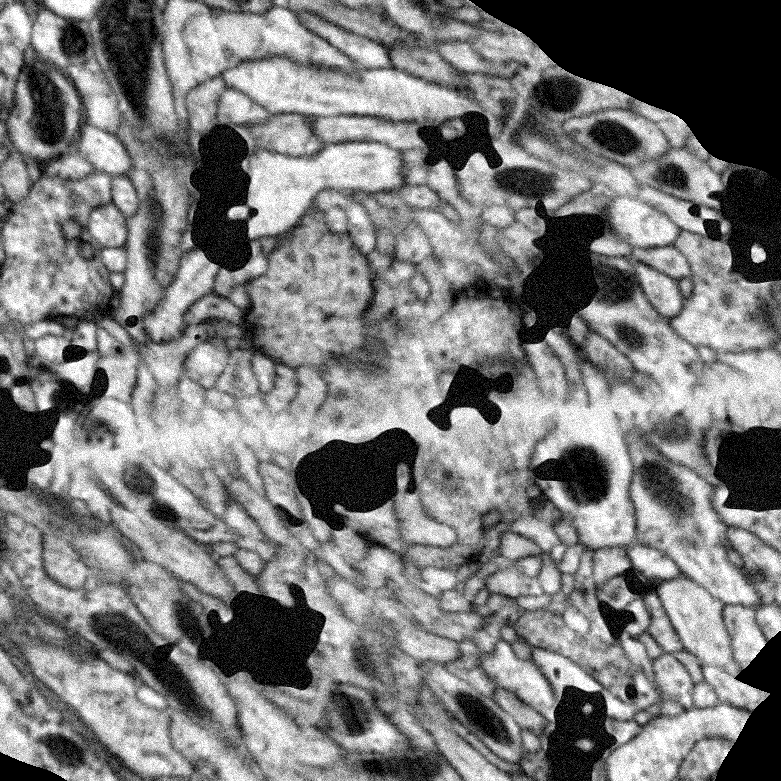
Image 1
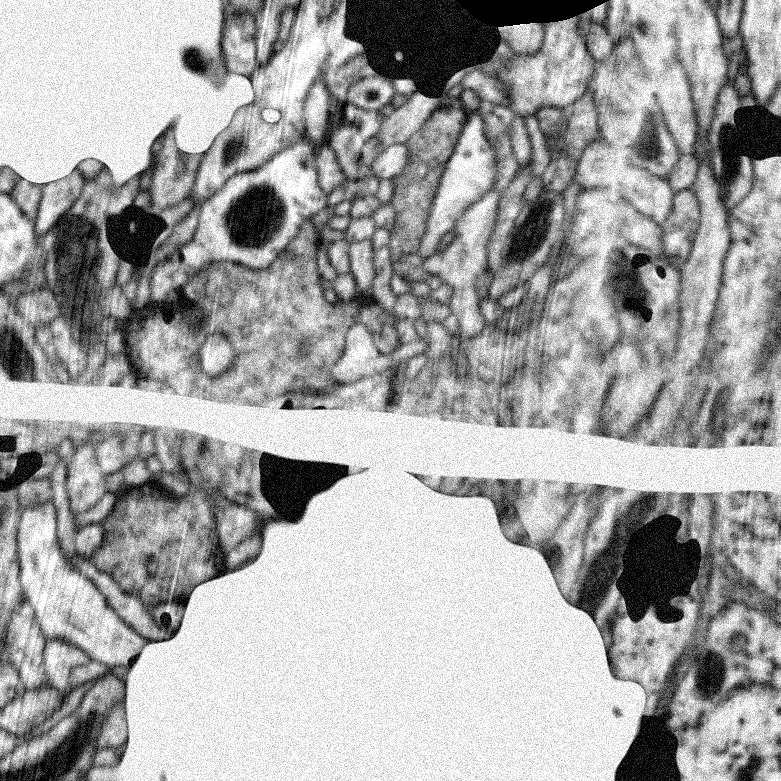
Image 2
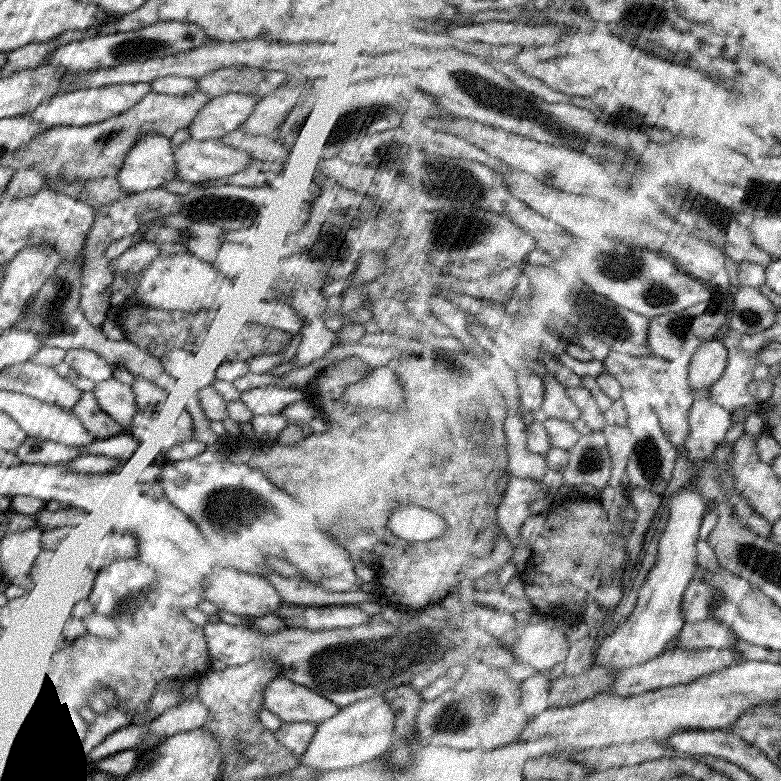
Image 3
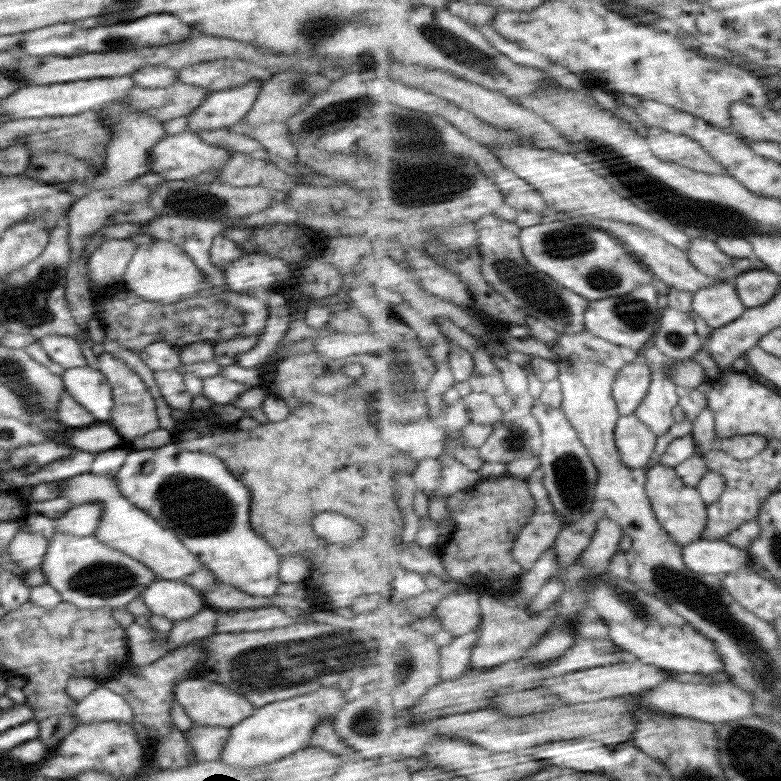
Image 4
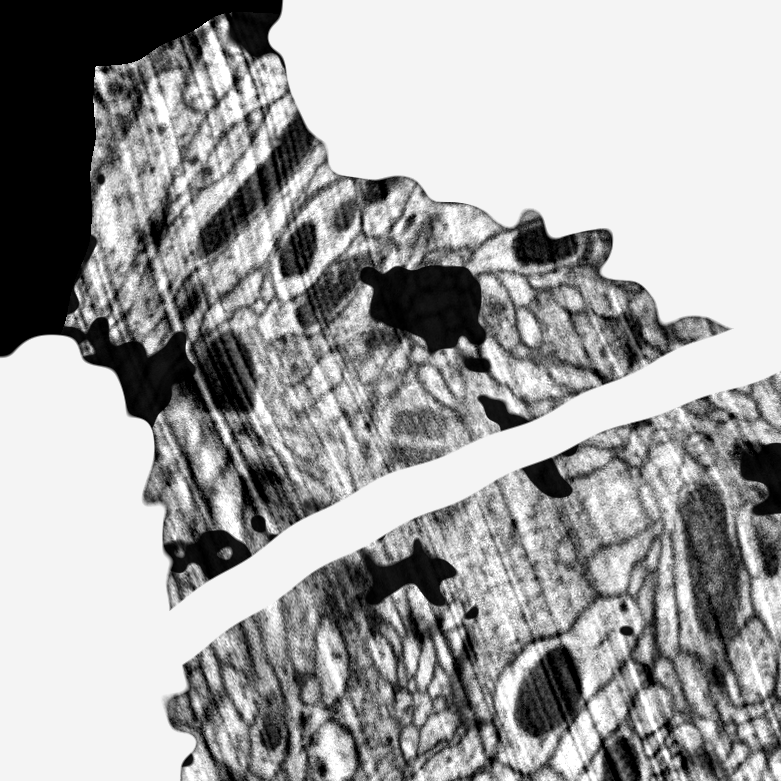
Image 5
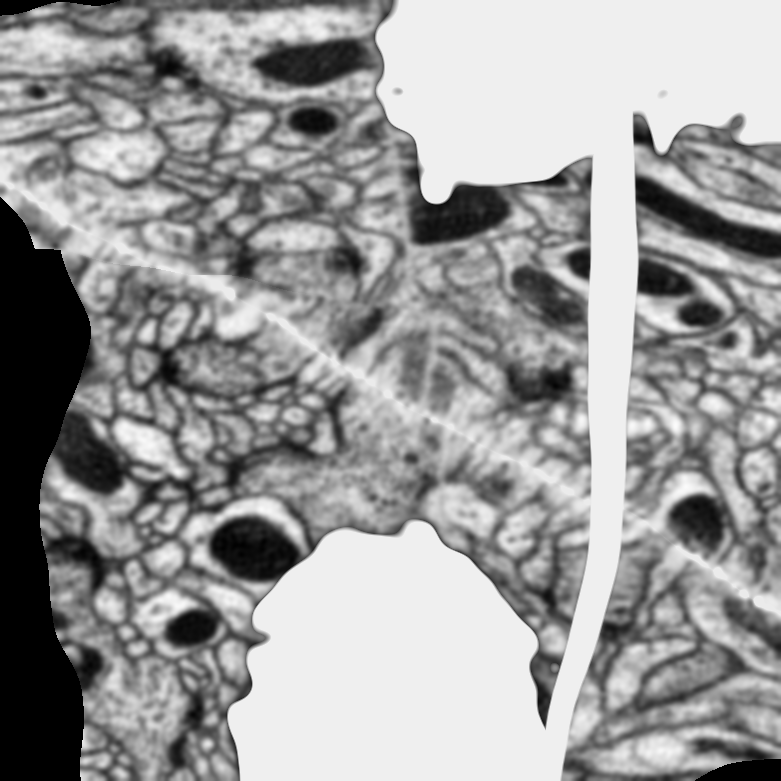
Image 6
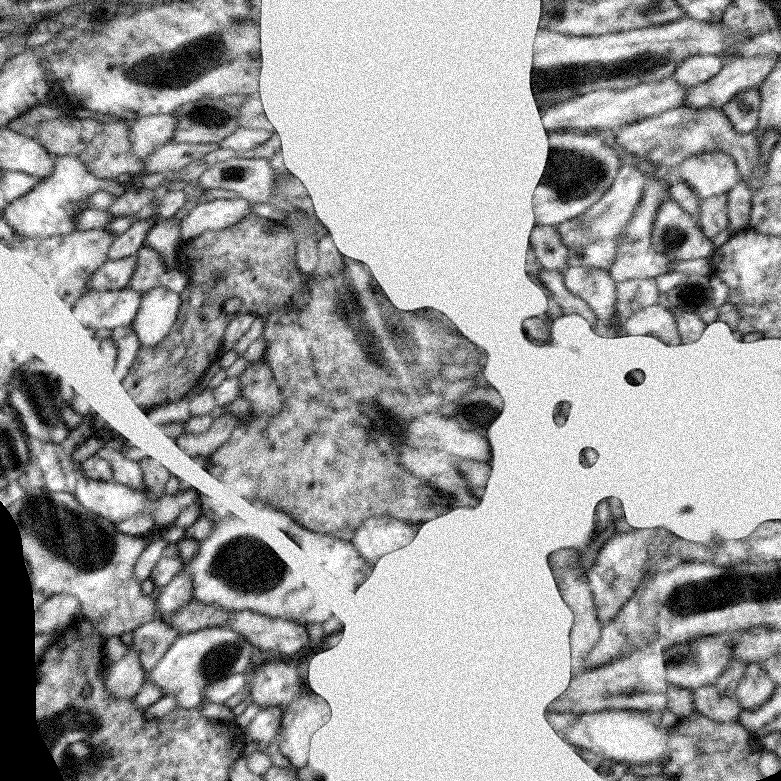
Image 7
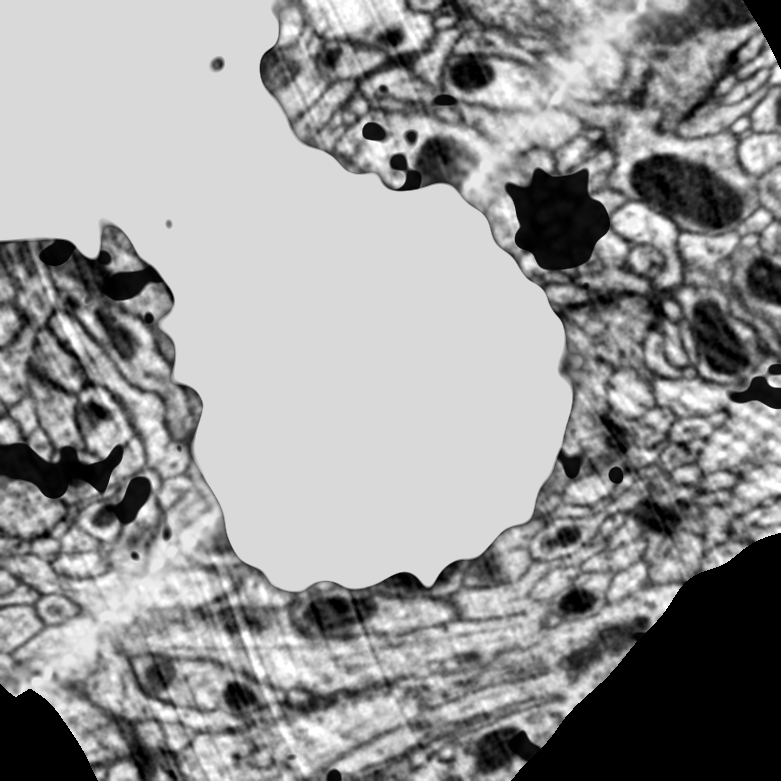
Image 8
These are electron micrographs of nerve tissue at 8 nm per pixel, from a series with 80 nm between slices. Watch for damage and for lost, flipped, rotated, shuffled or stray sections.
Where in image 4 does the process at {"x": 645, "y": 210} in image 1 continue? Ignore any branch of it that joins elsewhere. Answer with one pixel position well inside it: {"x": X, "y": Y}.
{"x": 281, "y": 728}

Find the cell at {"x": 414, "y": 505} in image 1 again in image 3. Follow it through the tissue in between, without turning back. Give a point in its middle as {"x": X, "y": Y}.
{"x": 381, "y": 389}

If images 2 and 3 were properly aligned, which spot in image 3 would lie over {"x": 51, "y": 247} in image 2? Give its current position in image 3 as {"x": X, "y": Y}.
{"x": 340, "y": 698}

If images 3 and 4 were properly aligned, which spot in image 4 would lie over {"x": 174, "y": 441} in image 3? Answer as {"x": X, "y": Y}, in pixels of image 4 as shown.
{"x": 136, "y": 429}

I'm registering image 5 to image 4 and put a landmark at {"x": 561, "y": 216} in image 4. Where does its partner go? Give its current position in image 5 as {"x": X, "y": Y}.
{"x": 273, "y": 261}

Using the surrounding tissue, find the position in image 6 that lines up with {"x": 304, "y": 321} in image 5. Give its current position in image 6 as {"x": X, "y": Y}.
{"x": 518, "y": 280}

